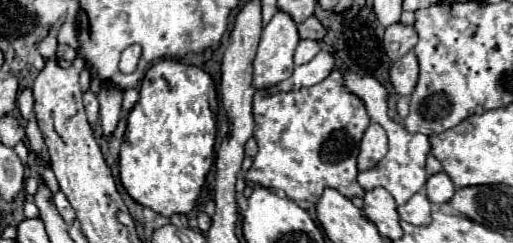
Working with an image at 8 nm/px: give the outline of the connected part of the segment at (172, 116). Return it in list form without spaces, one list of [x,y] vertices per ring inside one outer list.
[[[161,59],[151,65],[141,81],[139,101],[127,117],[127,131],[119,155],[121,183],[139,205],[151,207],[155,213],[165,217],[171,217],[173,213],[189,213],[195,207],[205,175],[215,162],[217,109],[216,85],[209,73],[175,59]]]

